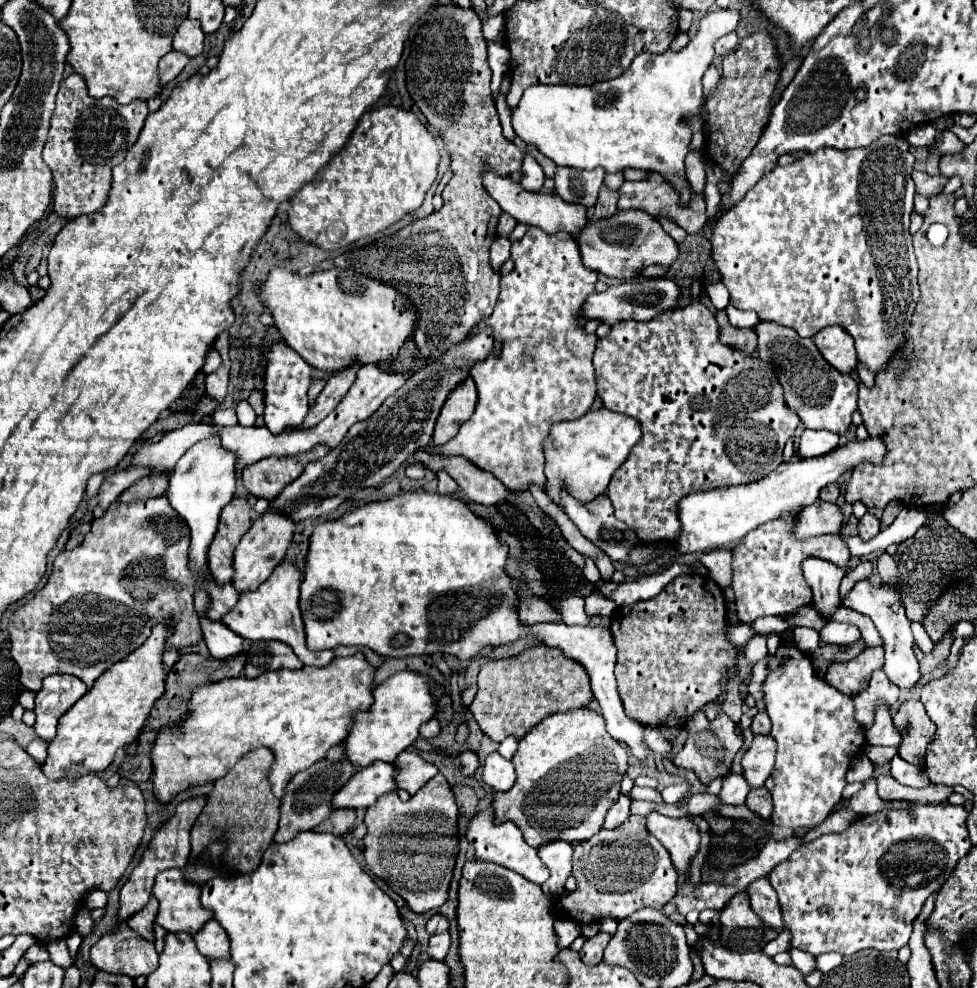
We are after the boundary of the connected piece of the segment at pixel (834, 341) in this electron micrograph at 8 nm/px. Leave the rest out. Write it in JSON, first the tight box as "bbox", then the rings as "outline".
{"bbox":[814,326,858,374],"outline":[[[828,326],[814,336],[814,344],[832,368],[836,368],[842,374],[854,372],[858,364],[858,356],[854,350],[854,340],[844,330],[836,326]]]}

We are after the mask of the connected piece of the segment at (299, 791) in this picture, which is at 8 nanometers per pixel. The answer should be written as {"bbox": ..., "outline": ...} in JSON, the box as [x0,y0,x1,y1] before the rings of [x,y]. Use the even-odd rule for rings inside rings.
{"bbox":[274,744,356,844],"outline":[[[338,744],[328,750],[324,760],[318,760],[316,764],[312,764],[310,768],[302,770],[298,776],[294,776],[286,788],[286,796],[282,798],[280,826],[278,826],[278,832],[274,834],[274,842],[284,844],[284,842],[292,840],[296,834],[300,834],[304,830],[312,830],[322,820],[326,820],[332,814],[330,800],[332,800],[334,792],[338,788],[342,788],[346,784],[346,780],[350,780],[354,774],[356,774],[356,770],[348,764],[342,744]]]}

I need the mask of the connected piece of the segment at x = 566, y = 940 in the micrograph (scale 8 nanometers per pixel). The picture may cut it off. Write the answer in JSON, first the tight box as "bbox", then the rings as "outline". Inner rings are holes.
{"bbox":[554,918,580,948],"outline":[[[558,918],[556,924],[554,924],[554,928],[556,928],[558,940],[560,940],[558,942],[560,948],[568,948],[580,936],[580,924],[576,924],[570,918]]]}

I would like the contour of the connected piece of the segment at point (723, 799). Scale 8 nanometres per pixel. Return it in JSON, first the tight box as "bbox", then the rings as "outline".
{"bbox":[716,774,750,804],"outline":[[[728,774],[722,780],[722,790],[716,794],[720,804],[742,804],[748,796],[750,788],[740,774]]]}

